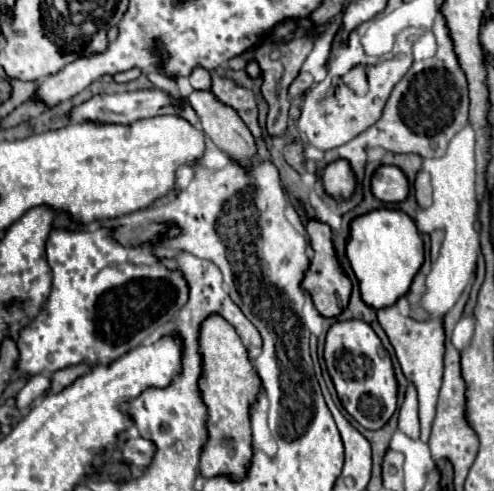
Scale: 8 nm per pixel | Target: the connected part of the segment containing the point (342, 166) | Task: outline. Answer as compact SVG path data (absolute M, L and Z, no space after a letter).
M335 160L331 162L323 174L323 184L325 184L325 190L333 196L333 198L349 198L353 194L353 188L355 188L355 178L353 178L353 172L349 168L349 162L347 160Z

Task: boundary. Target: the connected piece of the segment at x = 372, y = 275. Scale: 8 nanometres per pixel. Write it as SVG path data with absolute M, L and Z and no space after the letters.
M379 208L351 220L345 256L357 276L363 302L379 310L393 306L397 298L409 292L411 280L423 264L423 240L415 228L415 222L405 212L395 208Z

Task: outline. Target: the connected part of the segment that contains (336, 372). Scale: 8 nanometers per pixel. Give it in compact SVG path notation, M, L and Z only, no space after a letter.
M339 320L331 324L325 338L323 358L343 408L363 428L383 428L397 408L397 380L393 374L391 356L383 348L373 328L363 320Z

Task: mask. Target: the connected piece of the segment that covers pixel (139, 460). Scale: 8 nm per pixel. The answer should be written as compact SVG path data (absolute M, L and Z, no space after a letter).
M129 438L123 446L119 446L123 462L129 466L147 466L153 458L155 446L143 438Z

